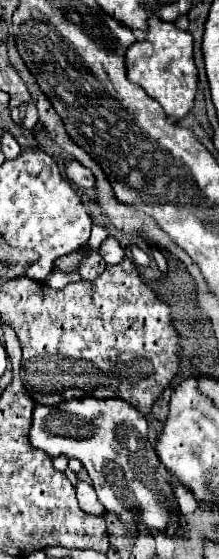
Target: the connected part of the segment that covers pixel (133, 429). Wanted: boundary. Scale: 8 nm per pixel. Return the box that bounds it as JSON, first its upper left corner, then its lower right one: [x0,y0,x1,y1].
[30,399,184,533]

